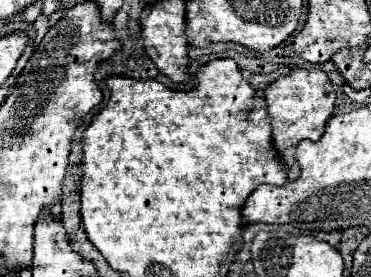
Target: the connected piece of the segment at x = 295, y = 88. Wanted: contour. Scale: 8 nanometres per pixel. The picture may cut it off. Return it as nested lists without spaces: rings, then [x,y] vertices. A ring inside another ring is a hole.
[[[293,69],[291,75],[283,75],[265,89],[265,101],[269,105],[269,115],[273,117],[273,145],[281,161],[289,167],[287,179],[295,181],[301,173],[295,161],[295,147],[303,139],[317,141],[325,133],[327,119],[333,115],[335,91],[325,71],[321,69]]]

